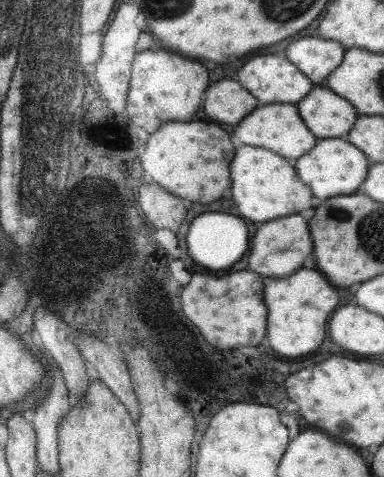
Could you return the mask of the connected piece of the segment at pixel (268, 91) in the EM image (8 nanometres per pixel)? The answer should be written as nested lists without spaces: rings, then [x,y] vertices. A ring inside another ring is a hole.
[[[259,55],[259,57],[249,59],[239,69],[237,81],[243,89],[247,89],[258,101],[267,104],[296,104],[315,86],[288,59],[281,59],[281,57],[275,57],[275,55]]]

